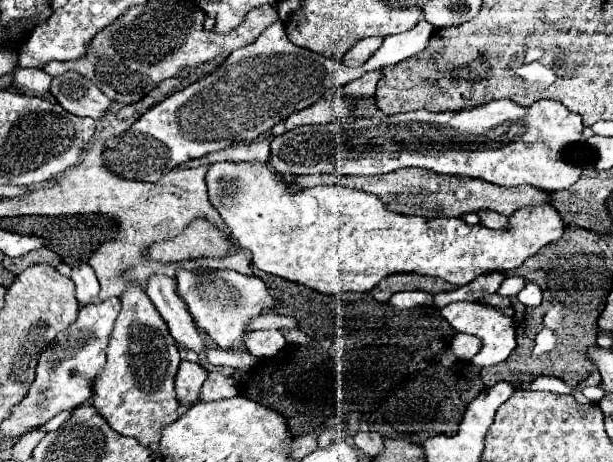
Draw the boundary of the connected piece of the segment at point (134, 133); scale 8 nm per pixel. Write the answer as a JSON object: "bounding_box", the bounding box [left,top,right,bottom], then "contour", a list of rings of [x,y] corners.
{"bounding_box":[103,20,435,182],"contour":[[[421,20],[415,28],[403,34],[385,36],[381,48],[363,66],[349,68],[337,60],[297,48],[287,40],[283,24],[271,24],[253,44],[235,50],[225,60],[229,64],[219,66],[213,74],[167,96],[163,102],[147,110],[145,116],[105,146],[103,162],[113,174],[125,180],[157,182],[163,174],[183,162],[229,148],[243,140],[253,142],[289,114],[315,104],[333,86],[349,84],[371,70],[415,56],[427,46],[433,32],[435,28]]]}

